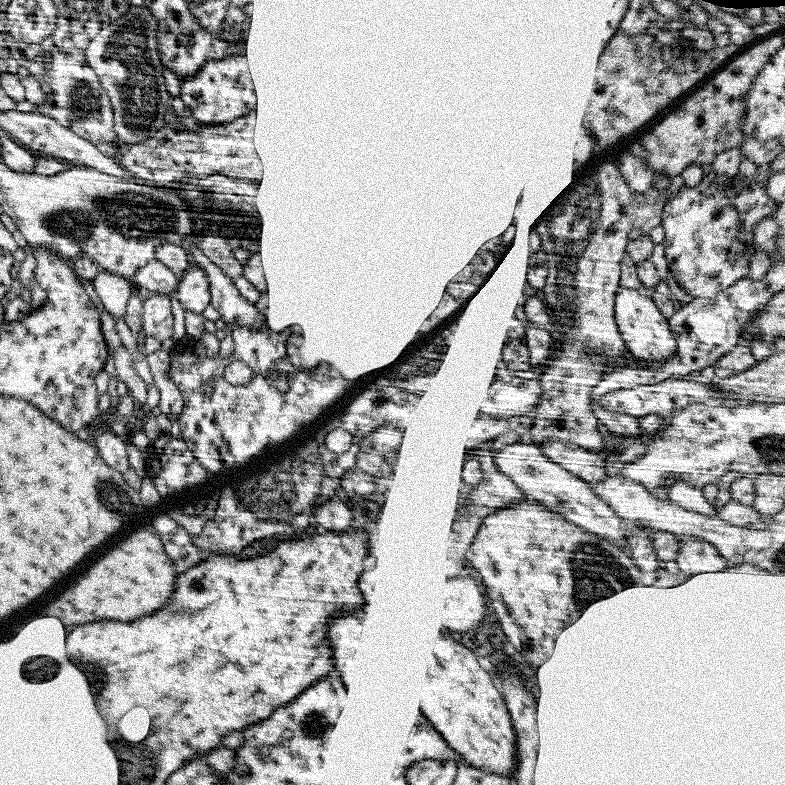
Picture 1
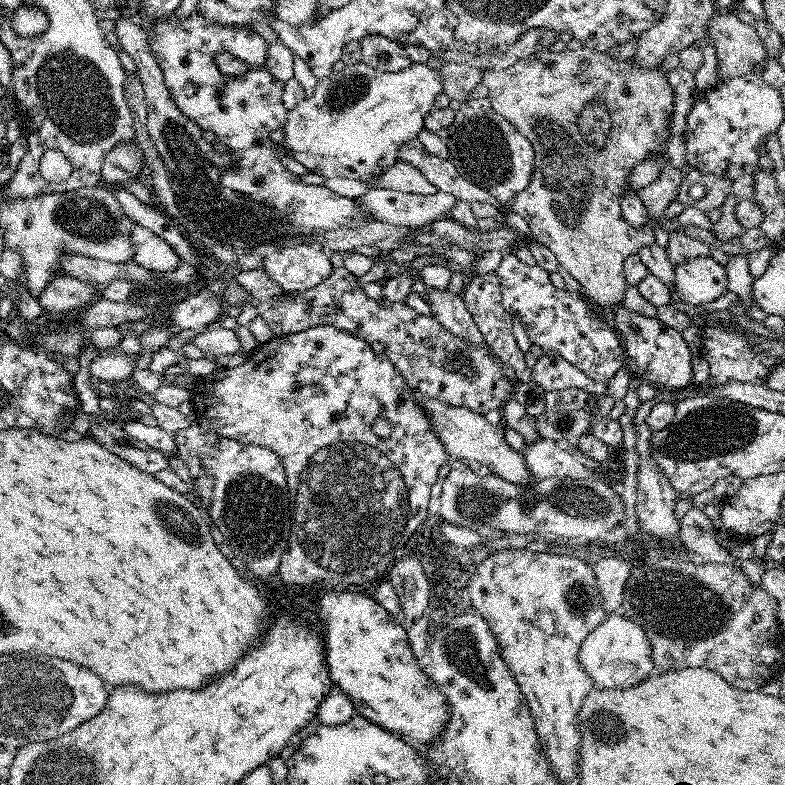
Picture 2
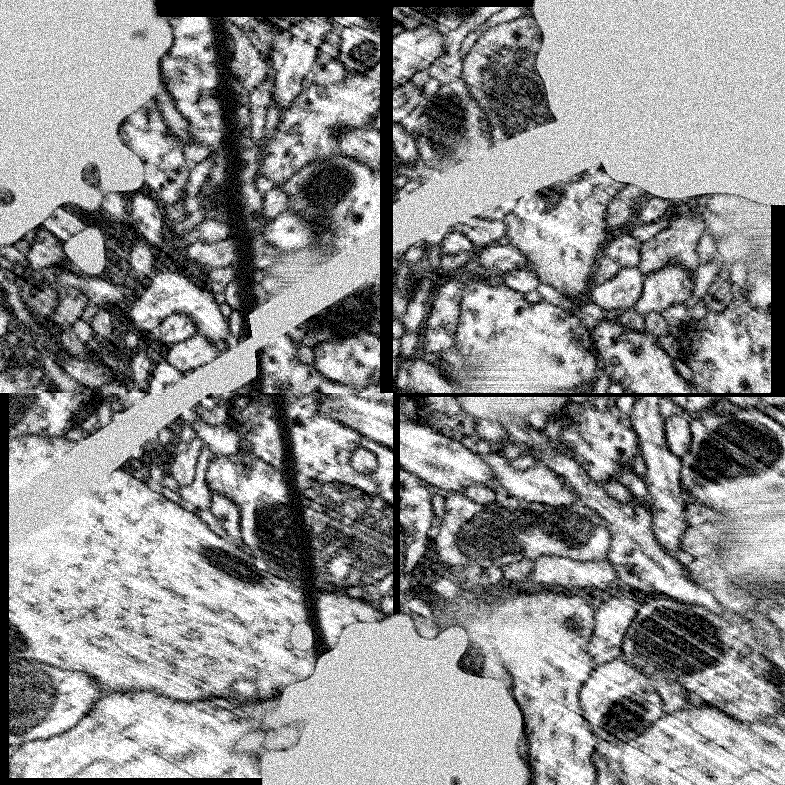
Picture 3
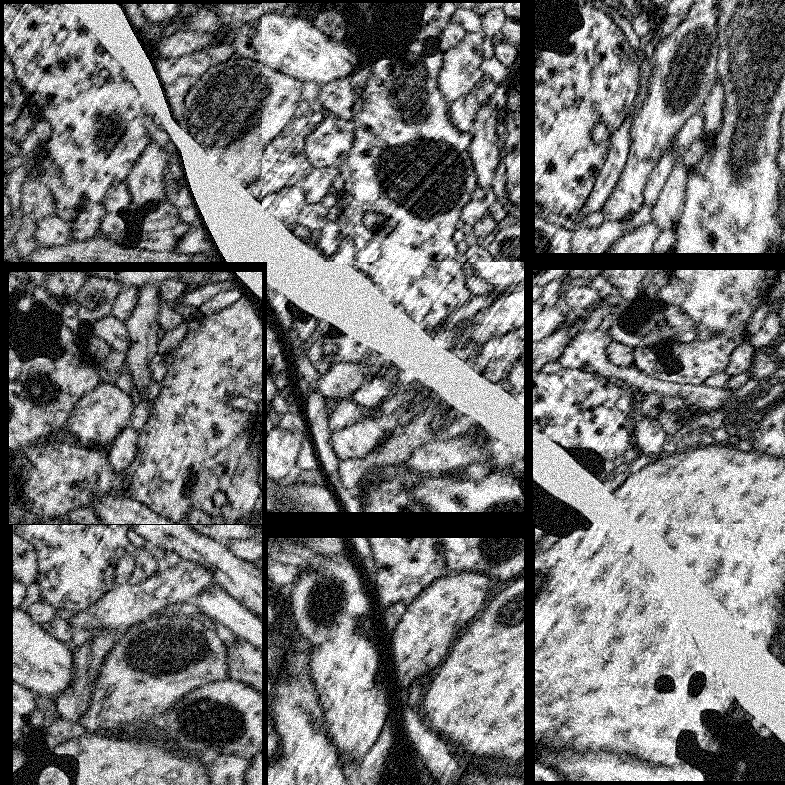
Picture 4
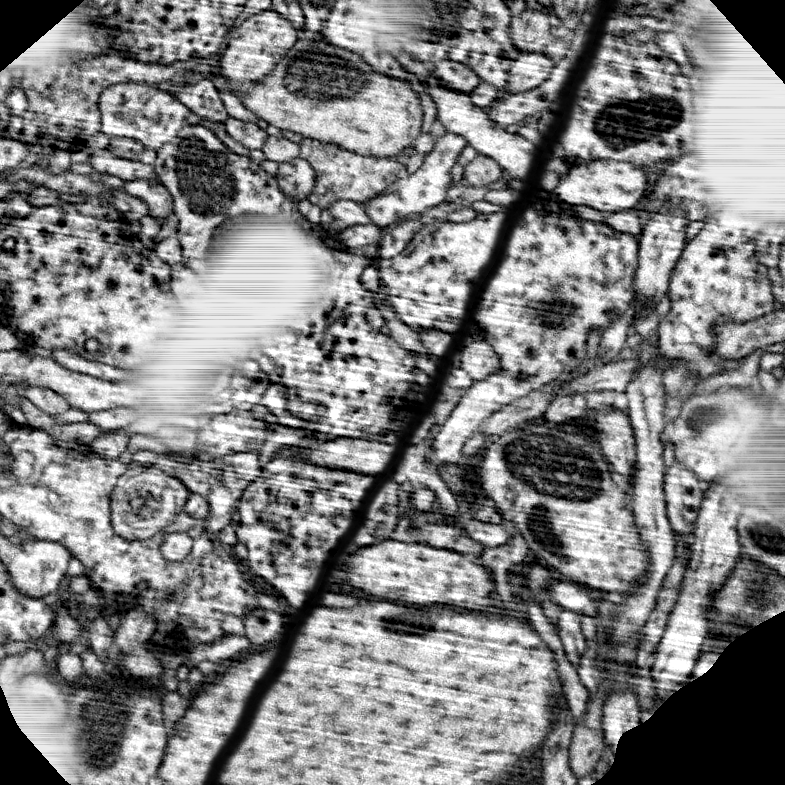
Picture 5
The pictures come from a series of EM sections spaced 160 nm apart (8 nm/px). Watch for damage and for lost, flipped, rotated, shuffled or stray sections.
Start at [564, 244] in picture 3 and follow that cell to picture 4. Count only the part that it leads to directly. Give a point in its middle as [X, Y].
[241, 110]

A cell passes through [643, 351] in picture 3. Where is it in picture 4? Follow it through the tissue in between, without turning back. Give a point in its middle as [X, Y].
[99, 420]

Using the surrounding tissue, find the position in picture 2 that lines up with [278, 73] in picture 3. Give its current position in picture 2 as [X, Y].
[308, 74]

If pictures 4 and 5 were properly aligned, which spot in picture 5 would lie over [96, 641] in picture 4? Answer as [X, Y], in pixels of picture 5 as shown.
[762, 354]

